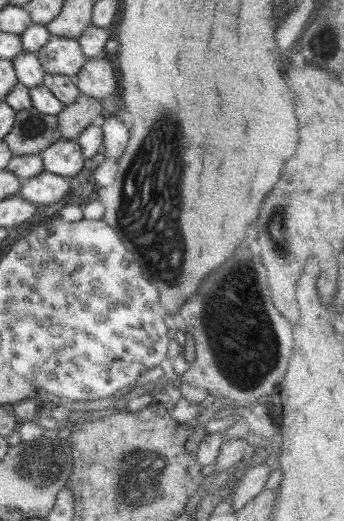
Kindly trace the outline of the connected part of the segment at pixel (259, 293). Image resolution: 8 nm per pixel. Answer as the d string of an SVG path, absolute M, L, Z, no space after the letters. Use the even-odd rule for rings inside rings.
M241 246L229 260L225 260L217 268L217 272L205 276L193 300L187 300L181 306L181 318L185 320L187 330L195 340L196 356L193 365L190 365L190 369L179 376L179 379L183 383L187 382L204 389L211 396L228 399L228 403L219 408L213 418L225 419L230 416L240 418L240 415L236 415L239 408L258 405L260 398L274 394L275 384L281 382L289 356L293 352L293 336L291 336L291 324L277 312L277 308L271 302L267 272L259 256L253 256L245 246Z

